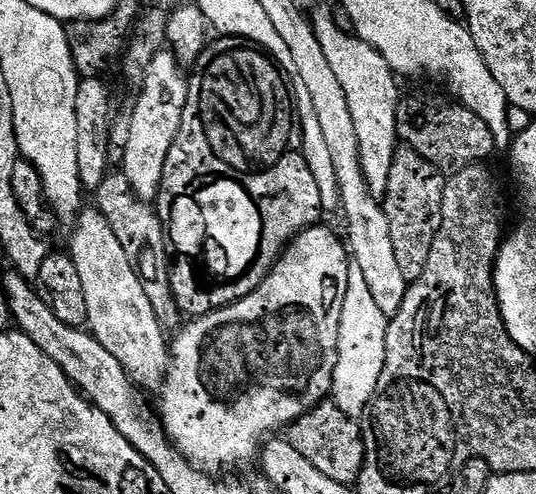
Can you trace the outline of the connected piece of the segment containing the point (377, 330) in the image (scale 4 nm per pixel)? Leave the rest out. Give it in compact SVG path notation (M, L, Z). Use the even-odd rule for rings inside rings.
M351 261L348 268L348 292L344 292L344 308L340 316L336 372L332 380L332 401L349 418L361 419L368 400L372 400L376 392L376 384L380 384L380 372L384 372L386 363L387 325L388 315L377 307L360 264Z

